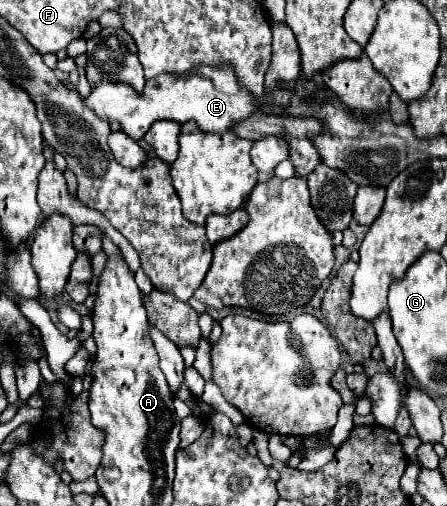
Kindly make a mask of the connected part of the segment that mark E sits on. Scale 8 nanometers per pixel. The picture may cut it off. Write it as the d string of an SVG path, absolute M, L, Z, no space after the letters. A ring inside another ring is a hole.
M197 66L185 74L159 74L147 80L141 94L137 94L129 84L99 82L91 88L85 104L107 122L121 122L125 134L133 140L141 140L157 120L173 120L179 124L193 120L205 132L227 132L233 122L245 120L251 116L251 112L257 110L251 94L237 84L231 70L231 66Z

